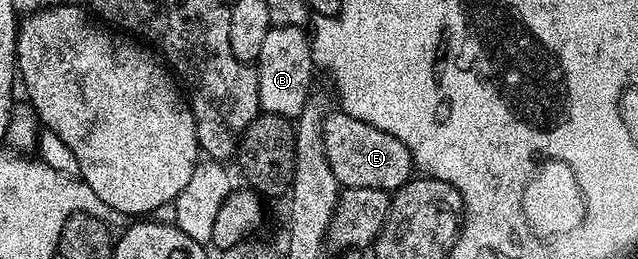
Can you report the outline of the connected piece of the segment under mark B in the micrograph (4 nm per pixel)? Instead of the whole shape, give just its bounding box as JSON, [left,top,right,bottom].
[256,25,314,119]

